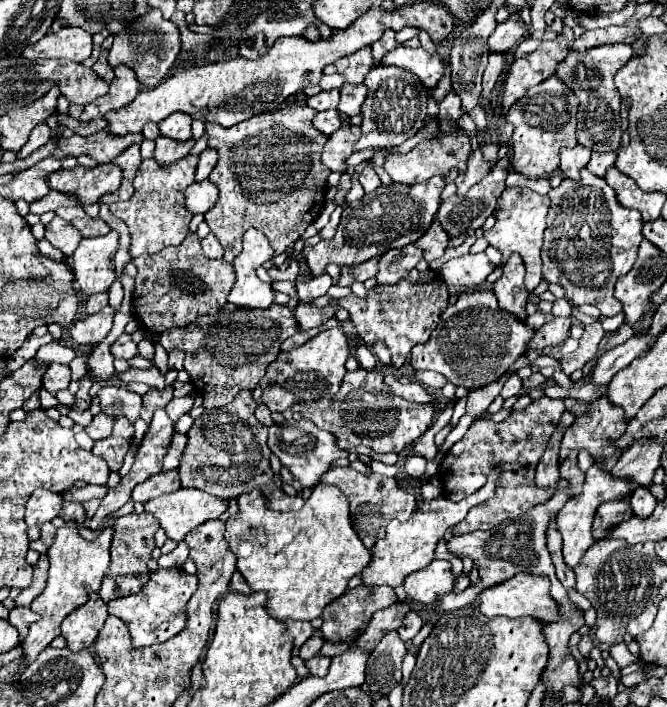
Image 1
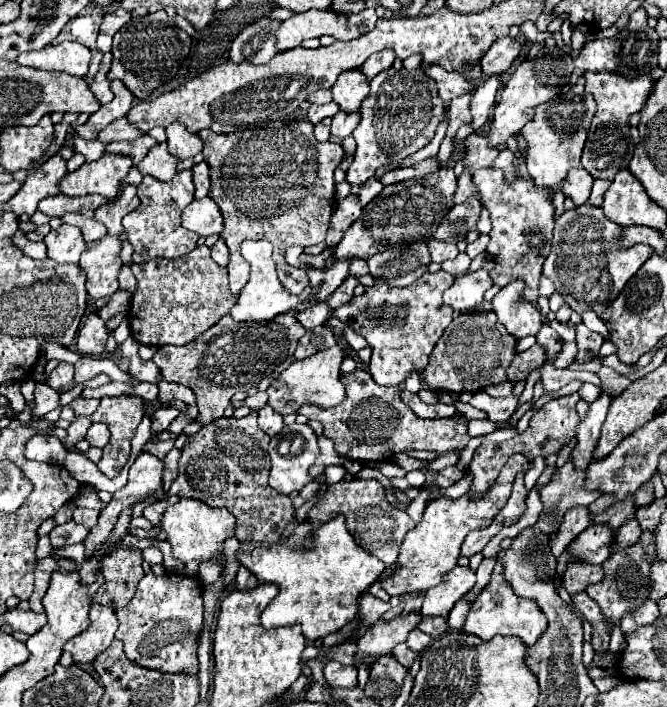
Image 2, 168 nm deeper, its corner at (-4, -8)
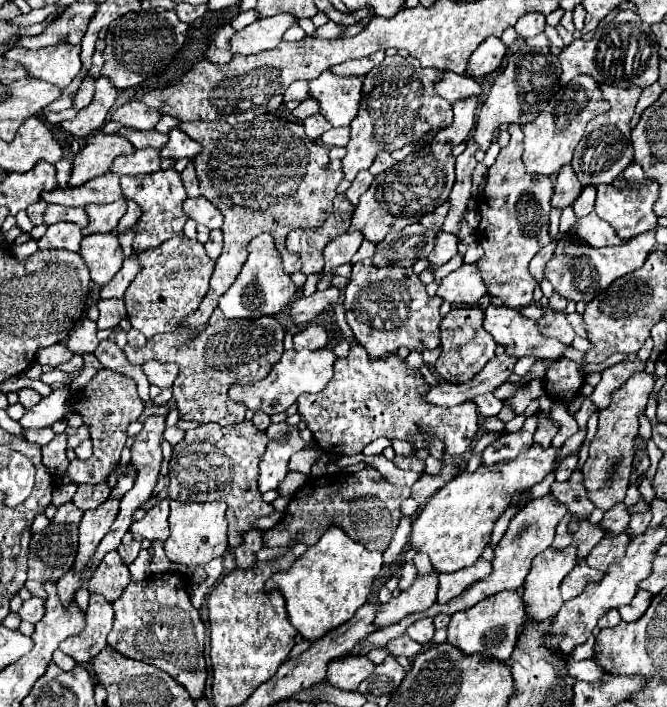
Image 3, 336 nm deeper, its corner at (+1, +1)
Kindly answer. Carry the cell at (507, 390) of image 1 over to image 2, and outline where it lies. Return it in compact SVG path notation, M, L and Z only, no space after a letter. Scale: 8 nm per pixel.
M476 392L470 400L470 406L482 410L488 414L490 422L496 424L504 424L516 410L518 406L518 398L516 396L508 396L508 398L492 398L486 392Z

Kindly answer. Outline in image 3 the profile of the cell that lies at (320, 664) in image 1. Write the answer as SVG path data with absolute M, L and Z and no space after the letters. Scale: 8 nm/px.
M343 655L329 663L327 681L337 689L351 691L357 689L359 683L367 679L367 675L371 675L371 669L375 669L375 665L363 655Z

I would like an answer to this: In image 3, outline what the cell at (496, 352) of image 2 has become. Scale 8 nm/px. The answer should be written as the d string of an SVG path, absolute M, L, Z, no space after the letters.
M453 307L441 321L441 355L435 363L435 373L443 381L451 383L467 383L479 369L485 367L491 357L495 357L497 343L495 339L483 329L485 313L479 307Z

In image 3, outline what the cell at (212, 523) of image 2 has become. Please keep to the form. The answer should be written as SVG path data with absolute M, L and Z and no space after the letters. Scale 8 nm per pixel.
M173 499L171 501L171 515L169 527L171 535L165 543L165 553L173 563L185 565L205 565L215 557L223 557L227 551L227 521L225 521L227 505L223 501L213 503L183 503Z

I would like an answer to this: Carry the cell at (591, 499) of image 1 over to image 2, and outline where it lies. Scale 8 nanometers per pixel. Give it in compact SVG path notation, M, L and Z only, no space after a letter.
M570 562L568 570L564 574L564 588L568 594L584 592L586 586L600 582L604 576L602 566L596 564L584 564L584 562Z

